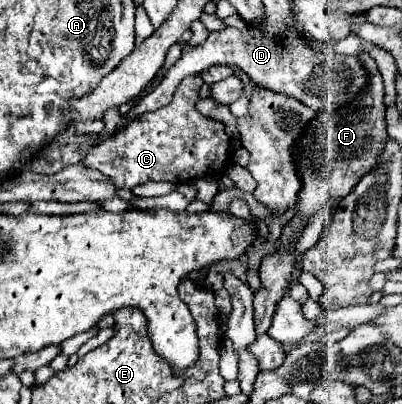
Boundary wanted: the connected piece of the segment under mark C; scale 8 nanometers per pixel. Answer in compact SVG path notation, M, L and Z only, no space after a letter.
M200 76L184 78L168 106L140 114L114 138L92 146L80 164L102 172L114 186L128 190L148 180L178 184L198 176L224 174L230 158L230 138L222 122L210 120L194 108L200 100L198 90L202 84Z

